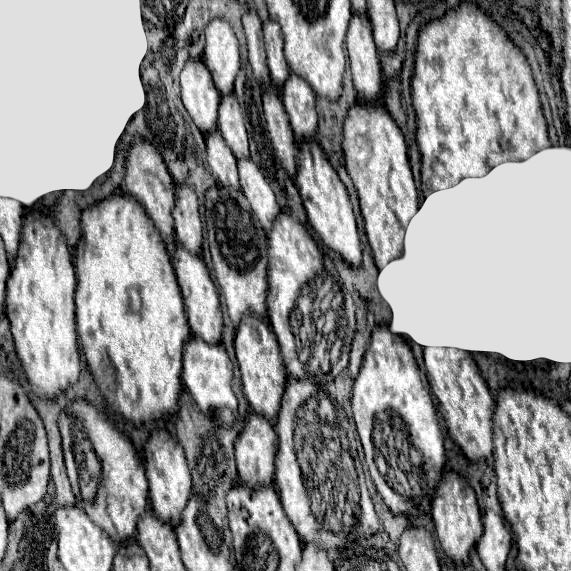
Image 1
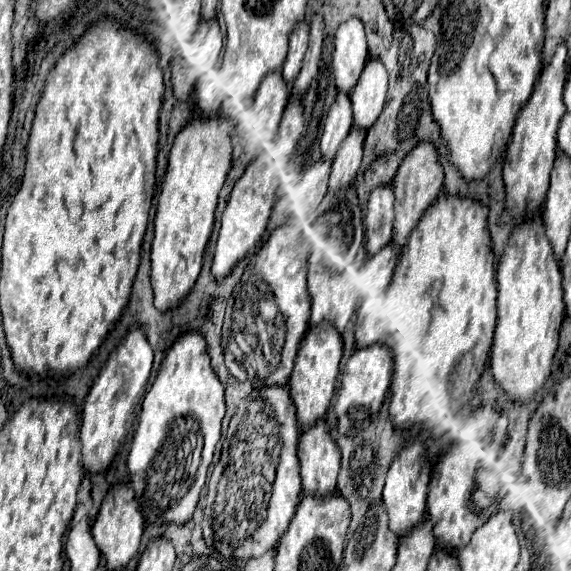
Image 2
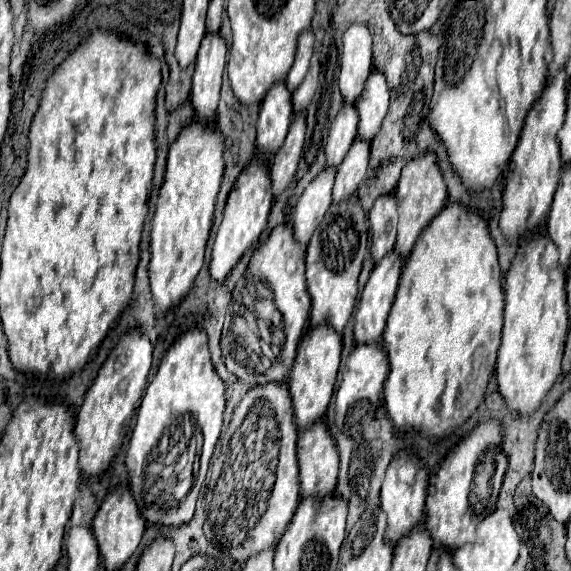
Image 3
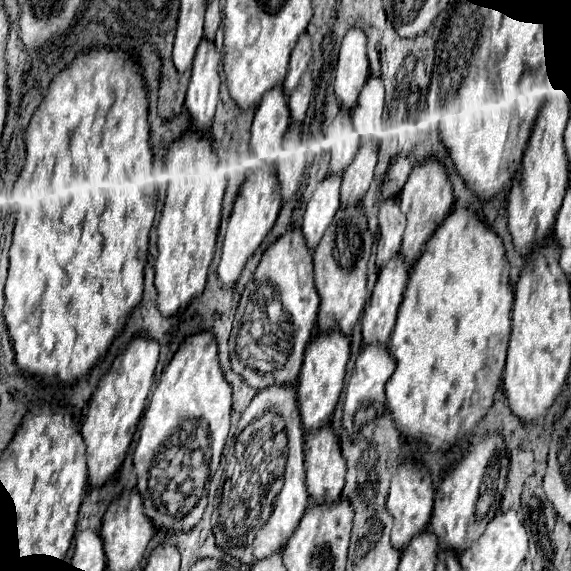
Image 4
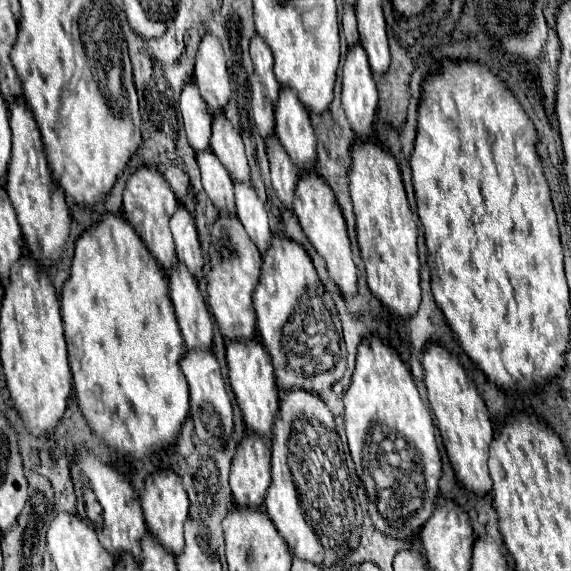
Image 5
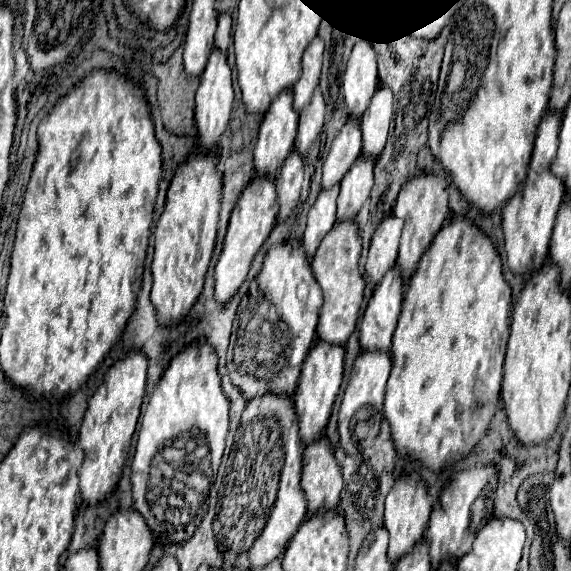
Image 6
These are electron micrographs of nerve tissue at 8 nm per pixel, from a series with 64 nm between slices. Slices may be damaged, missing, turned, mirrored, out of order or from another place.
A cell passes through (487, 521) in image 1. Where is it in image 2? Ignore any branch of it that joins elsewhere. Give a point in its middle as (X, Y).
(84, 554)

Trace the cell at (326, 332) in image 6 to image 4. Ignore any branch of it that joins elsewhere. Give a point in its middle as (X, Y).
(340, 261)

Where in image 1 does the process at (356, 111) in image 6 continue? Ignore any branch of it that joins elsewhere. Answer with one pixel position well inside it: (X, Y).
(221, 57)

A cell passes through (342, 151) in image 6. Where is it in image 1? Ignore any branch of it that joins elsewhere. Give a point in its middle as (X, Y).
(232, 126)

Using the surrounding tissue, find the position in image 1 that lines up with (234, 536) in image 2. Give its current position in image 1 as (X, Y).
(339, 532)

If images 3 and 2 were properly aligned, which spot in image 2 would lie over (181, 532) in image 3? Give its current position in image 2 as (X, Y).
(184, 536)

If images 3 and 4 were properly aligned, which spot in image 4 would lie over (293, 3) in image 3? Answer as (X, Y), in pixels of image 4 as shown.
(287, 4)

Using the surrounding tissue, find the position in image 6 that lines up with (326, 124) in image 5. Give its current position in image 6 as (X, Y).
(244, 124)

